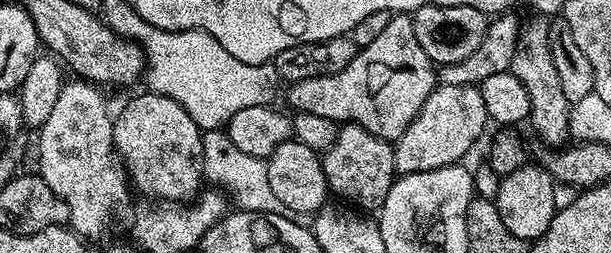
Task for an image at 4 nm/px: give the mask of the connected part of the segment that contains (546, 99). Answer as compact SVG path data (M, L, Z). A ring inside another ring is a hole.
M544 16L532 17L536 18L521 25L518 48L514 52L511 71L514 76L518 76L518 80L522 80L526 92L530 92L530 126L536 129L536 134L545 142L545 147L560 148L570 138L568 129L572 108L566 96L562 96L562 84L554 64L554 56L550 52L551 21Z

